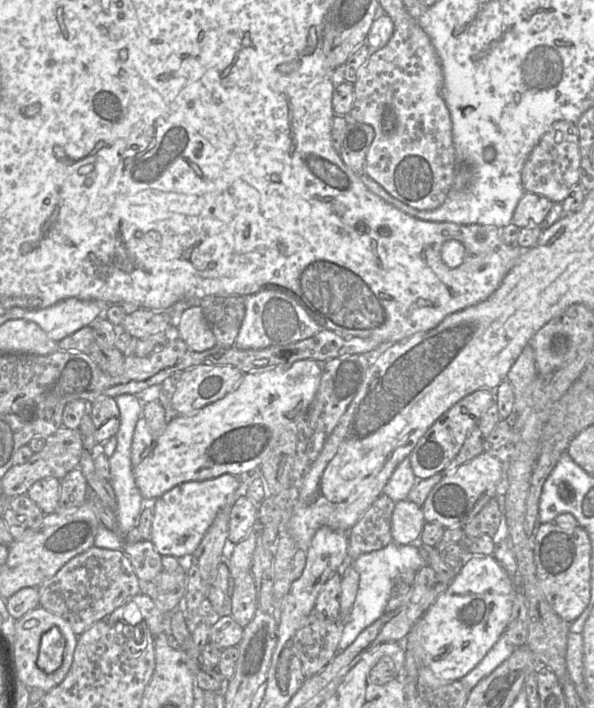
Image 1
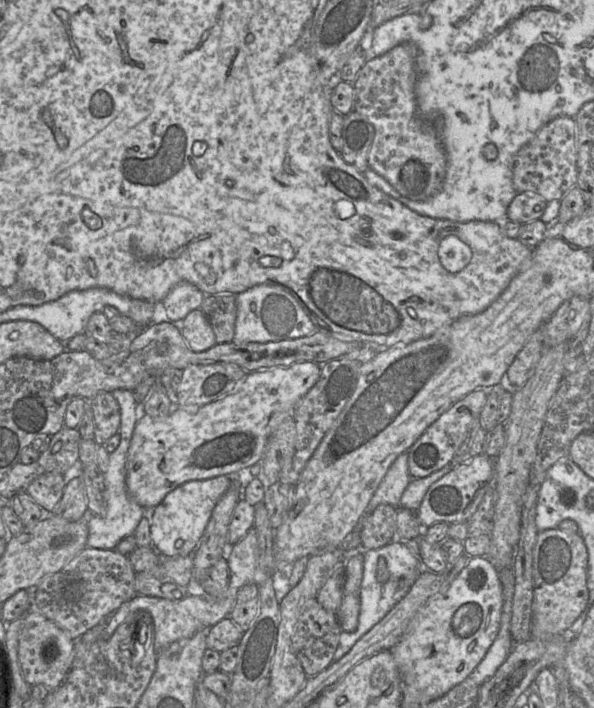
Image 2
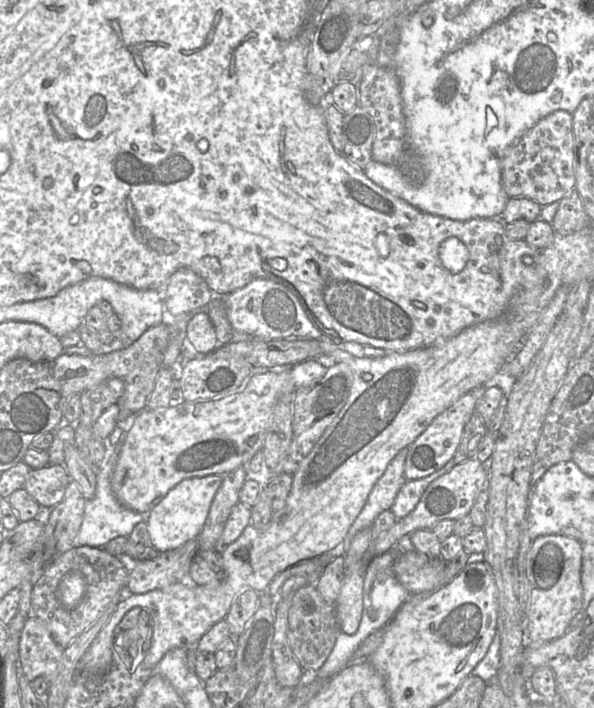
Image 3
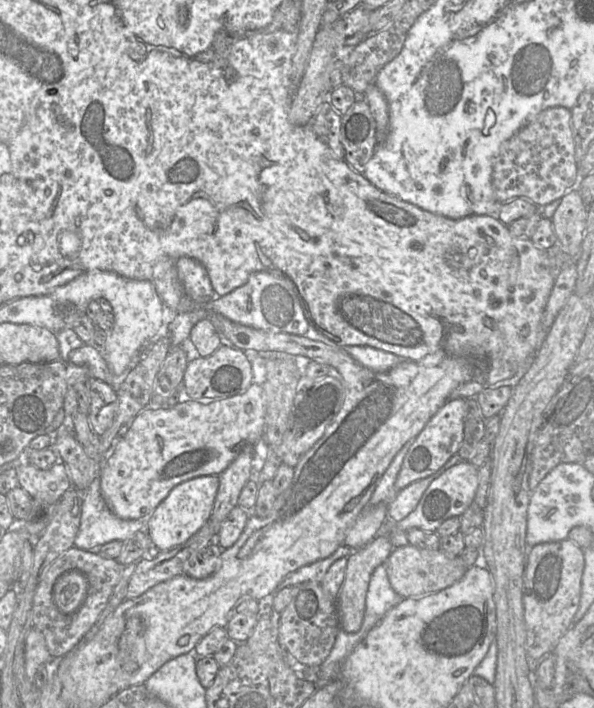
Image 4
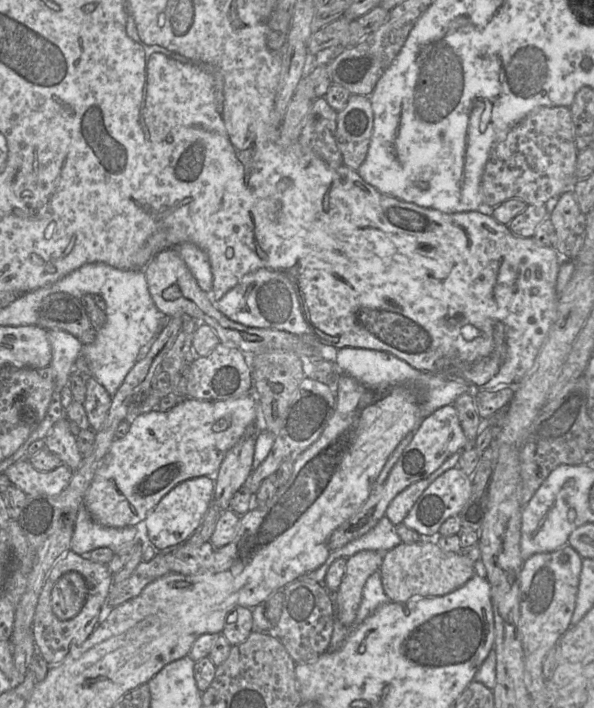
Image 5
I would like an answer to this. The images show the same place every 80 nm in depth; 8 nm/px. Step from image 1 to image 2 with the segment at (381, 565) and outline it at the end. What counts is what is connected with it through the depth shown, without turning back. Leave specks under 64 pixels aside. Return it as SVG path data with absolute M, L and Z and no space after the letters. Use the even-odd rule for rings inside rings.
M394 538L390 543L378 549L363 550L363 573L361 586L358 592L360 611L357 629L354 632L341 631L339 644L333 656L333 661L338 661L348 653L355 643L372 627L380 622L387 613L407 594L423 567L421 562L409 551L407 546ZM383 558L389 572L389 579L380 582L377 579L378 560Z

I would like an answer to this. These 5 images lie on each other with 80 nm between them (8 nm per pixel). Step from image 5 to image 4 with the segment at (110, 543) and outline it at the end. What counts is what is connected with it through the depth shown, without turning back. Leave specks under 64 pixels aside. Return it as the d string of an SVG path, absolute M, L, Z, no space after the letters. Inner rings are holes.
M100 475L94 478L86 491L82 492L80 526L74 540L74 546L76 548L98 553L98 549L102 545L114 540L118 540L124 543L136 532L145 529L145 521L141 519L124 520L117 517L109 510L101 494Z

